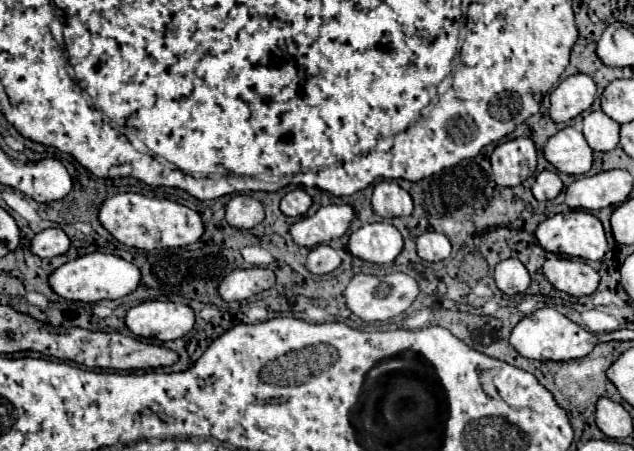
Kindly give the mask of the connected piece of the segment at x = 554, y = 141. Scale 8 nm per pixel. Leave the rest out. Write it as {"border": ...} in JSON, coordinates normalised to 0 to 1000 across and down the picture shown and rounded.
{"border":[[[890,282],[871,299],[858,322],[858,348],[883,384],[921,388],[934,370],[934,330],[927,326],[918,290]]]}

